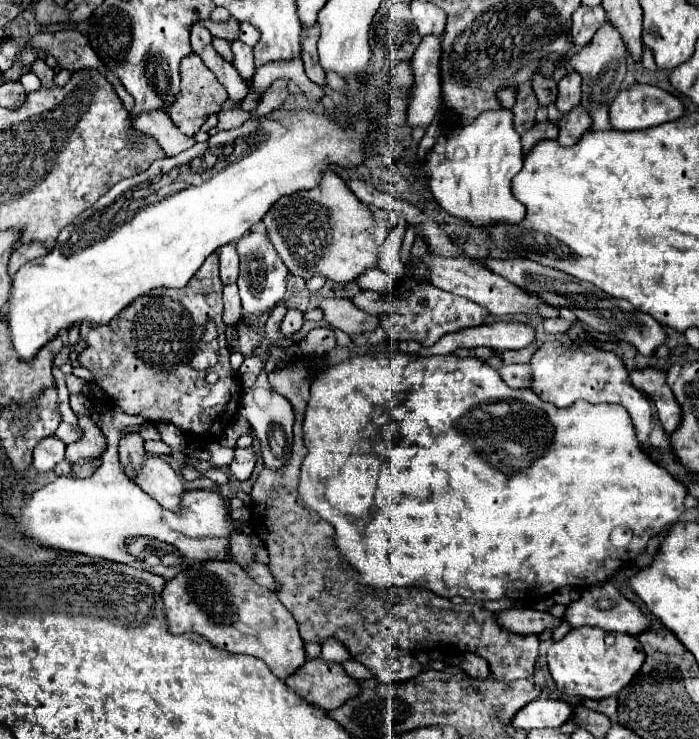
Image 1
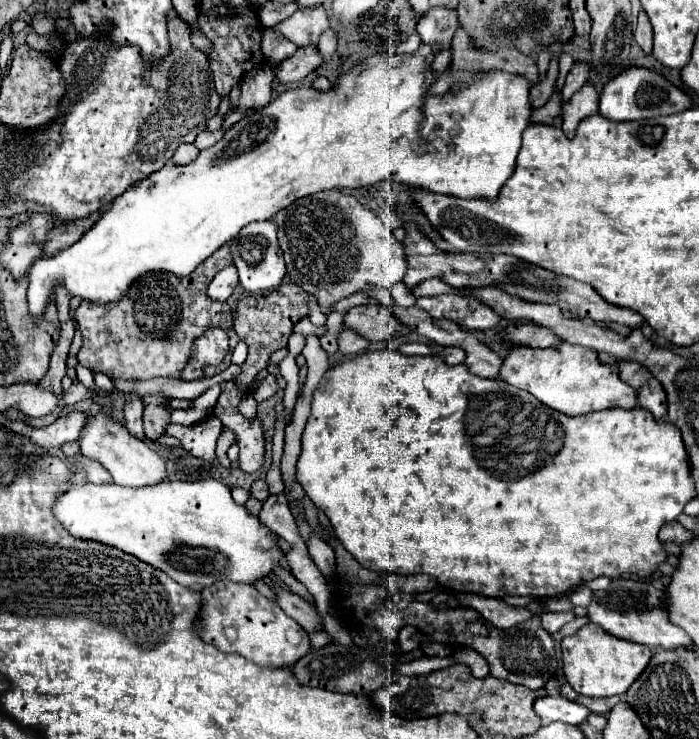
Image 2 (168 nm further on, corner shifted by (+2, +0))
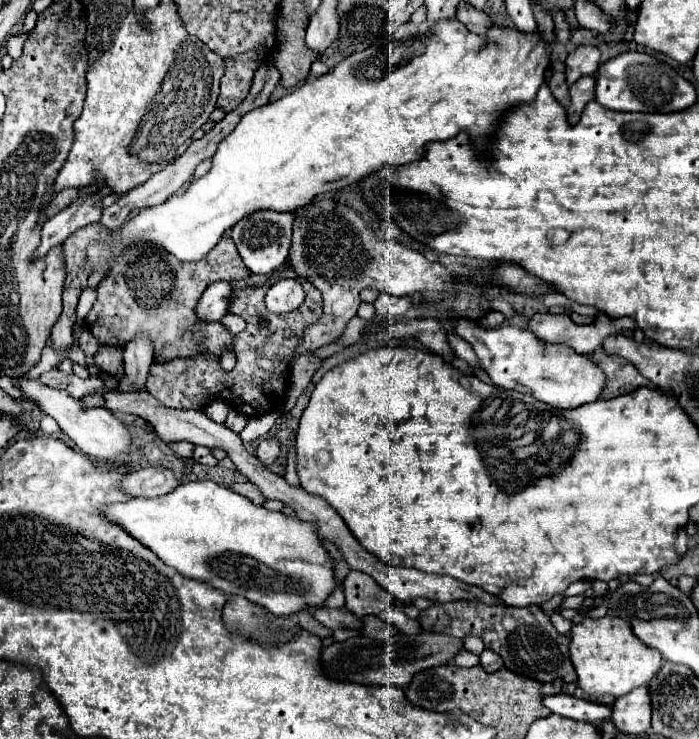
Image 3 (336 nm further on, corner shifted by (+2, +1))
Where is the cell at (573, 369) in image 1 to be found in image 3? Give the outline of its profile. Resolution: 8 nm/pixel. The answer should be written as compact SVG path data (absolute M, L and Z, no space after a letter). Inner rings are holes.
M454 317L452 331L472 345L484 371L490 375L494 385L502 389L516 389L520 393L528 391L534 399L556 409L574 409L592 403L602 395L604 373L586 355L580 355L566 345L546 343L532 331L512 325L488 329L466 317Z

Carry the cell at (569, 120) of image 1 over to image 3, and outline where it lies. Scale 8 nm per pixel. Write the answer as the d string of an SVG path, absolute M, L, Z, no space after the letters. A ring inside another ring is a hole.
M592 75L582 77L574 85L570 85L572 105L568 107L568 121L572 125L580 121L580 113L582 113L584 105L594 99L594 87L596 87L596 77L592 77Z

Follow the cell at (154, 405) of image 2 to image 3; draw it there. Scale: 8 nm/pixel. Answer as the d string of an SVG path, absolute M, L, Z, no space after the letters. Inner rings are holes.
M288 265L284 271L276 271L272 277L268 277L264 285L232 291L228 313L240 315L248 323L246 329L234 337L238 357L234 371L224 371L219 358L209 354L172 359L170 363L152 363L146 391L170 409L204 411L210 401L218 399L246 417L258 417L282 407L286 401L286 391L290 389L288 359L292 353L296 353L296 345L302 341L304 329L322 317L322 295L314 285L308 285L308 297L300 309L282 315L270 313L264 305L264 295L268 287L282 277L294 277L294 269Z

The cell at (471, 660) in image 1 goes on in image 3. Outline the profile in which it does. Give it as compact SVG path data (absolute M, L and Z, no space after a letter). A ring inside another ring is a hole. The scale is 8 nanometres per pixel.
M484 649L484 653L480 655L480 665L484 667L486 673L492 673L492 671L498 671L504 663L502 663L502 657L490 649Z

